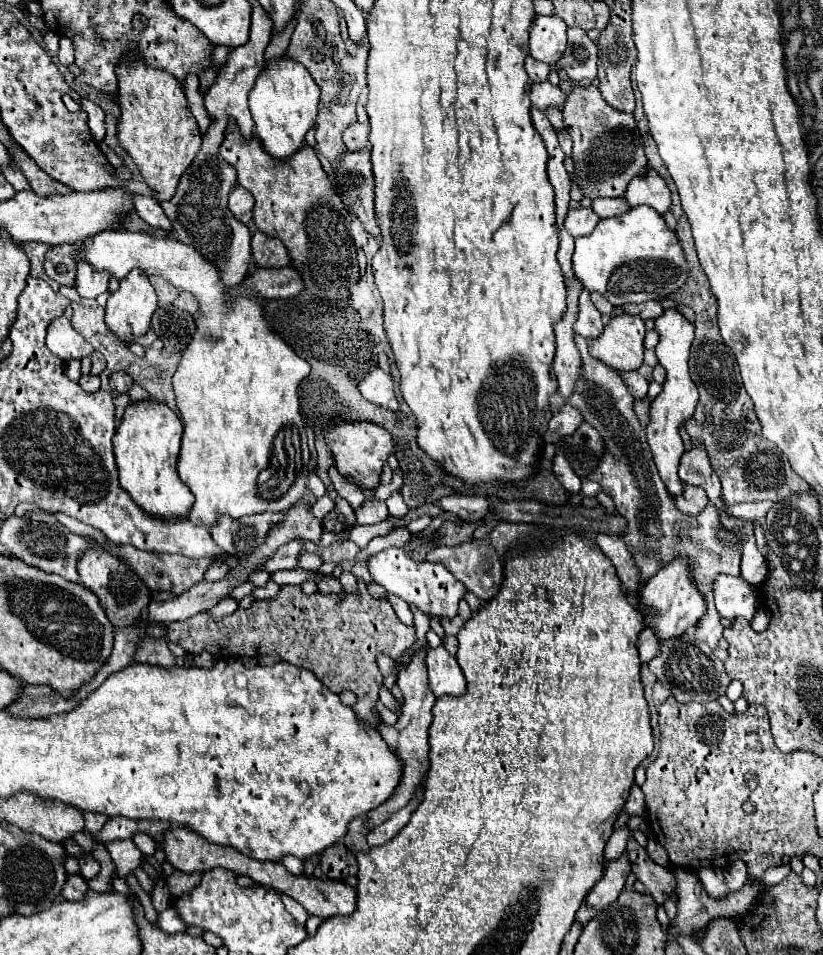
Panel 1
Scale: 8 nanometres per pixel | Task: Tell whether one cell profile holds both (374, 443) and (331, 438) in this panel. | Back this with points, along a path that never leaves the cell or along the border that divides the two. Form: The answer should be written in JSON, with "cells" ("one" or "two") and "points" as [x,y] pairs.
{"cells":"one","points":[[364,439]]}

